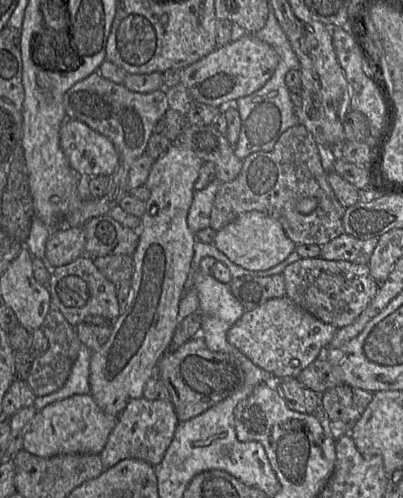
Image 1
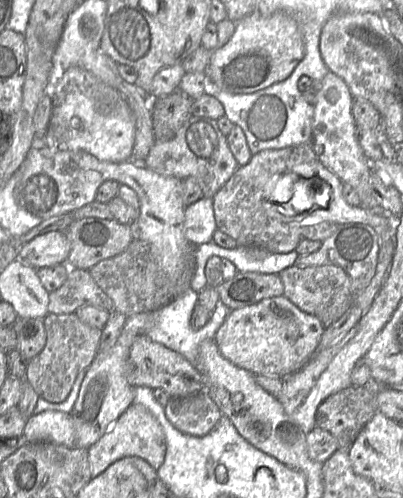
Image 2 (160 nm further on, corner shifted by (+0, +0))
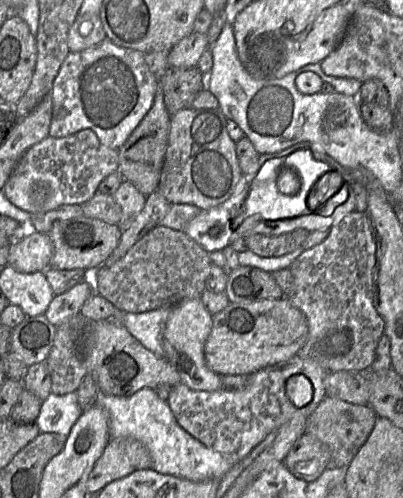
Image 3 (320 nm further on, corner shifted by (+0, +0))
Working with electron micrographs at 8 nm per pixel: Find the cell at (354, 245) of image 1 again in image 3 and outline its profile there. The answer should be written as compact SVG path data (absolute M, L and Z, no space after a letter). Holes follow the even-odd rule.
M355 210L336 221L323 242L305 250L290 265L293 282L284 297L301 310L308 321L308 338L297 355L315 361L328 373L366 372L374 360L377 344L385 328L385 322L374 306L376 249L376 235L369 215Z

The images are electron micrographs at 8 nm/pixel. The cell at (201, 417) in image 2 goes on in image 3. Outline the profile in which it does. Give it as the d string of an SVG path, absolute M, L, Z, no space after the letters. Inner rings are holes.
M296 355L248 375L247 385L242 390L198 391L179 383L171 387L167 402L185 431L205 446L237 463L248 456L270 432L293 416L308 418L326 397L324 379L327 374L315 361ZM294 375L304 375L313 387L313 398L303 408L295 407L286 395L286 383Z

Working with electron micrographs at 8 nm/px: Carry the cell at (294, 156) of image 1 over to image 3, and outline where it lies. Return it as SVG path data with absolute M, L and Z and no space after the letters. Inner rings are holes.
M303 228L276 236L254 234L245 238L248 250L261 257L277 257L299 248L309 235Z

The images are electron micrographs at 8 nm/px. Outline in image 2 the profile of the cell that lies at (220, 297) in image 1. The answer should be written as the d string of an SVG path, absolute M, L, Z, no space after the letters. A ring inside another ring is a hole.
M189 288L176 300L156 311L150 312L153 315L152 326L145 331L145 335L151 340L158 342L184 356L195 364L199 355L199 346L202 341L214 339L218 329L230 313L230 309L222 302L218 301L211 317L200 329L193 329L190 325L191 315L198 303L198 292Z

